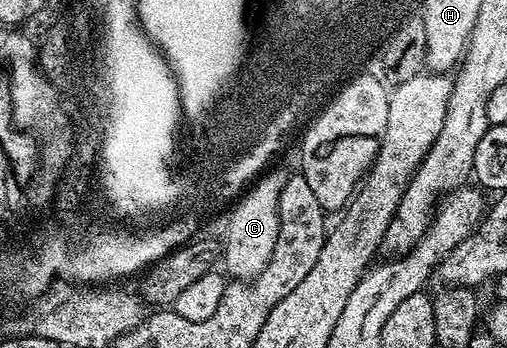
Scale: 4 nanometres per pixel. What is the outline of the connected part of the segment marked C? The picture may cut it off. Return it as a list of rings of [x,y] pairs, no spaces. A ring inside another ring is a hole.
[[[286,173],[280,178],[267,178],[254,194],[244,193],[240,202],[232,208],[231,215],[227,218],[227,231],[223,234],[223,254],[221,250],[221,262],[223,258],[224,264],[227,265],[226,273],[232,279],[253,279],[262,272],[265,264],[269,264],[273,248],[277,244],[281,188],[287,183],[287,179]]]

